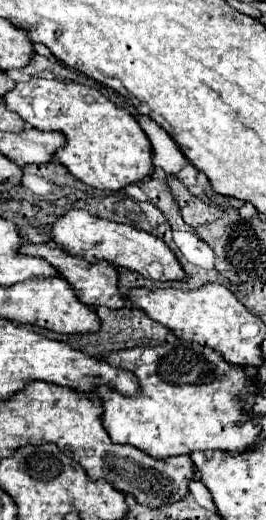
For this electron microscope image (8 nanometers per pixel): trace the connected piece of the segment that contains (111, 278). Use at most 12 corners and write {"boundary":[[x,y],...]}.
{"boundary":[[55,244],[17,252],[47,260],[87,306],[123,306],[117,268],[87,262]]}

